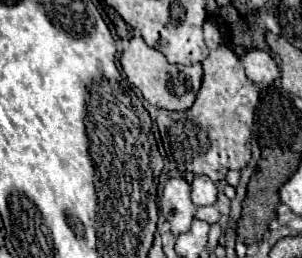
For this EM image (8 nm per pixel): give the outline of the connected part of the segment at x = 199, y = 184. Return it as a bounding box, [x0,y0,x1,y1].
[191,175,217,207]

